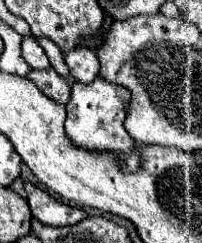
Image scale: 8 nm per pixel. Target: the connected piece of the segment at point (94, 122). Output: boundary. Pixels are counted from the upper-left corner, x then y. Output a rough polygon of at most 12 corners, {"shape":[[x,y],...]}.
{"shape":[[104,77],[76,81],[66,135],[76,147],[114,153],[140,169],[124,129],[132,93]]}

